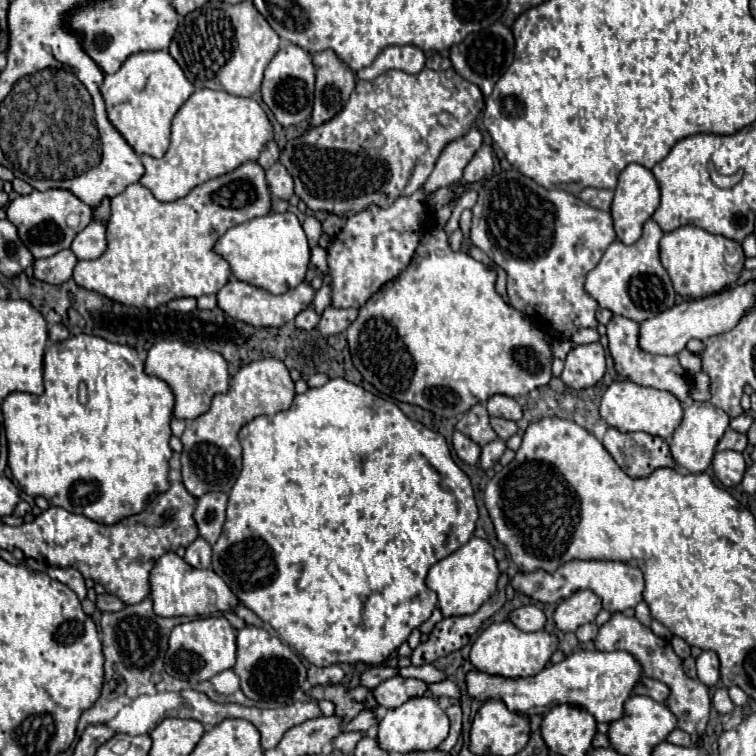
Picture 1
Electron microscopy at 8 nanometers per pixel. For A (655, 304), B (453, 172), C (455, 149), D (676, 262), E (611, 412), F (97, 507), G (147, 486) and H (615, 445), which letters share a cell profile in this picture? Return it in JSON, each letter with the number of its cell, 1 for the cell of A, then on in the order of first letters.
{"A":1,"B":2,"C":2,"D":3,"E":4,"F":5,"G":5,"H":6}

